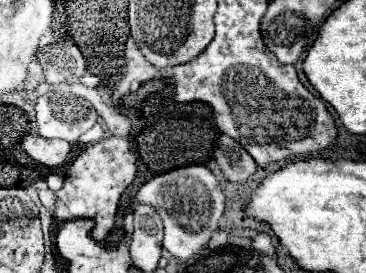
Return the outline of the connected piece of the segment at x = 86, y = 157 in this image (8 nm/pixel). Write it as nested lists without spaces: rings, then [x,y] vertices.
[[[110,136],[102,142],[97,142],[89,146],[68,166],[64,186],[56,194],[58,200],[54,216],[58,220],[76,220],[76,218],[94,220],[95,227],[91,236],[96,241],[104,243],[104,236],[114,226],[120,196],[132,184],[134,178],[136,178],[136,156],[132,152],[130,140]]]

